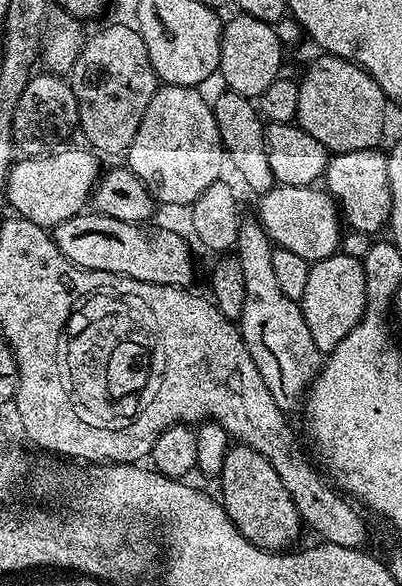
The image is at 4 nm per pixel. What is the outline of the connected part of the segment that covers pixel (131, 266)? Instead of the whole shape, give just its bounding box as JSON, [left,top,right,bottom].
[51,214,193,288]

